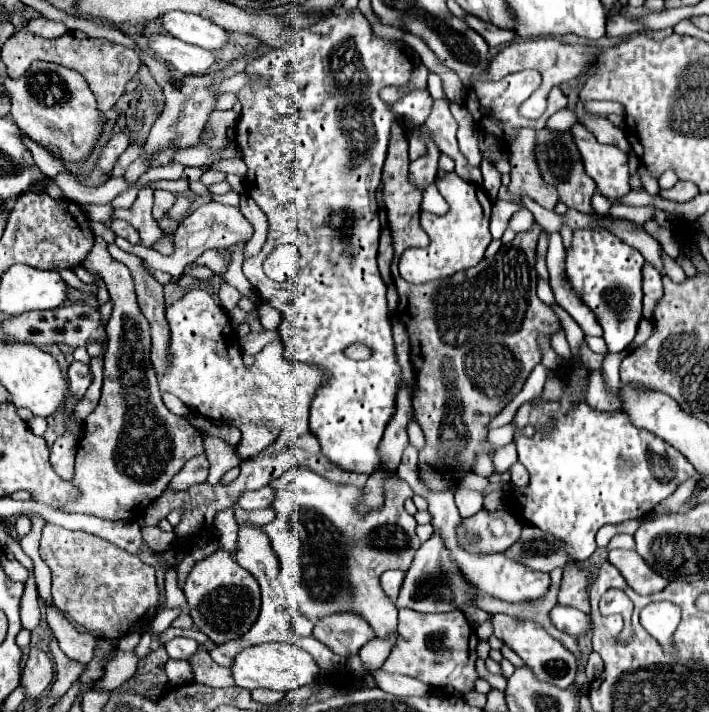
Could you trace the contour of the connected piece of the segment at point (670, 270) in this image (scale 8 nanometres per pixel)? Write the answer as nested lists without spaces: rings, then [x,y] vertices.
[[[662,254],[662,260],[664,260],[664,268],[666,268],[668,278],[672,278],[674,282],[684,282],[684,280],[686,280],[684,270],[682,270],[682,268],[680,268],[668,254]]]

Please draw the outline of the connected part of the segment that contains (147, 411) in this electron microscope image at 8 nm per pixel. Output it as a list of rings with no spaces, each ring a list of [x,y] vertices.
[[[98,236],[94,248],[88,252],[88,258],[84,258],[82,266],[86,270],[98,272],[104,278],[110,298],[114,300],[114,312],[108,320],[102,396],[96,410],[84,422],[84,434],[80,438],[76,454],[76,474],[72,484],[80,488],[80,498],[76,502],[70,502],[66,508],[68,512],[92,514],[96,518],[106,520],[140,520],[144,516],[144,510],[168,488],[172,476],[182,470],[184,462],[202,454],[204,446],[200,436],[190,442],[190,422],[172,414],[162,402],[162,394],[156,382],[156,370],[150,362],[150,330],[146,318],[140,314],[130,270],[108,254],[106,242]]]

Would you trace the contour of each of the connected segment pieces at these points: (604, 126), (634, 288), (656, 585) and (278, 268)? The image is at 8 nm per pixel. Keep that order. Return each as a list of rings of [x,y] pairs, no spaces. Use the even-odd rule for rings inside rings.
[[[584,114],[584,116],[578,116],[578,122],[584,124],[588,130],[592,130],[594,136],[598,138],[598,142],[602,142],[602,144],[616,144],[622,152],[630,150],[630,142],[626,140],[624,132],[614,128],[606,118]]]
[[[574,230],[572,248],[566,252],[566,274],[576,294],[596,314],[604,338],[616,338],[620,350],[630,346],[642,320],[642,266],[642,254],[608,230]]]
[[[612,550],[608,552],[608,560],[622,572],[628,586],[638,594],[652,594],[668,584],[660,574],[652,572],[634,550]]]
[[[284,244],[284,246],[274,248],[268,254],[268,258],[264,260],[264,272],[268,278],[282,282],[282,280],[296,276],[298,264],[300,264],[300,254],[298,254],[296,246]]]

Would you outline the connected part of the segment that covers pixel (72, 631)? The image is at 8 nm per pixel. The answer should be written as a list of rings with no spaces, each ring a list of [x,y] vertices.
[[[48,608],[50,612],[50,628],[54,630],[62,652],[80,664],[88,664],[94,656],[94,646],[96,646],[96,636],[88,632],[78,632],[78,628],[58,610],[58,608]]]

